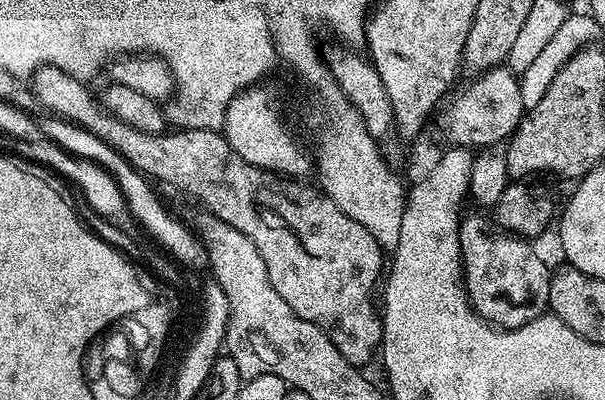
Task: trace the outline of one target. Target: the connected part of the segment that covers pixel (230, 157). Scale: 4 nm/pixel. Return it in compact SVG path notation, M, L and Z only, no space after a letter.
M53 65L40 66L32 74L30 84L33 95L48 108L49 114L90 131L90 135L102 139L106 147L118 151L122 159L126 159L145 177L157 182L169 181L176 188L185 189L190 196L197 197L204 204L201 206L207 212L222 219L222 223L230 223L230 227L242 231L242 235L246 235L250 243L258 247L258 255L262 255L262 263L266 263L270 283L274 283L274 291L278 291L278 295L282 295L282 299L290 303L290 311L323 329L334 347L342 351L342 355L351 365L364 367L375 353L377 356L384 339L384 327L377 302L376 305L372 302L371 293L375 289L377 292L386 257L374 235L370 235L370 231L366 231L362 223L354 223L354 219L342 212L338 203L334 203L323 191L304 185L308 183L301 183L299 180L272 173L269 169L259 169L256 165L246 163L246 159L242 159L242 155L238 155L238 151L230 147L223 132L214 129L172 131L176 133L138 131L138 127L130 127L130 123L122 123L120 119L106 112L97 94L95 97L85 82L71 77L66 71Z

